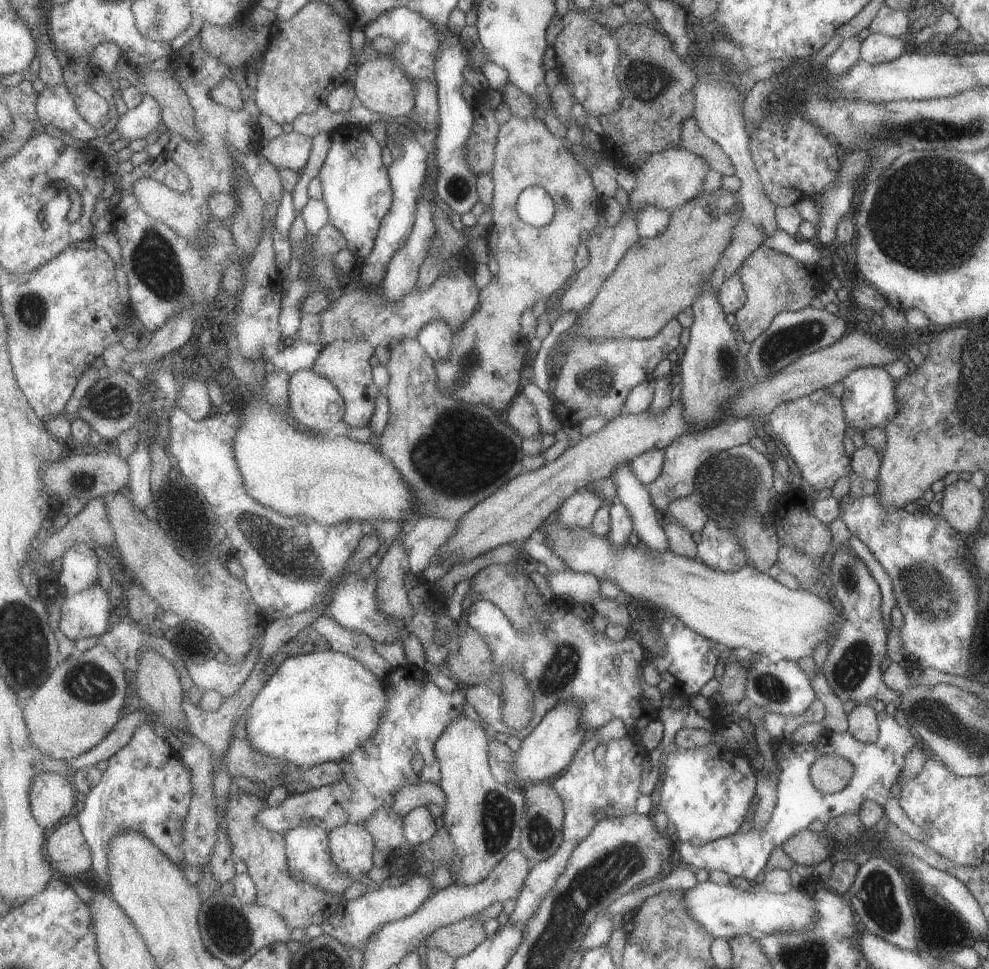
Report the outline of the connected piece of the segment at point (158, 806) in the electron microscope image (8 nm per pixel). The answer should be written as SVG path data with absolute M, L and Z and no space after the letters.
M147 723L141 726L140 729L137 729L135 733L134 739L131 740L126 747L123 747L117 754L114 754L109 759L109 765L104 771L104 775L102 781L99 783L99 786L96 786L91 794L86 797L84 802L84 809L80 813L77 814L77 818L81 823L85 838L88 840L89 846L91 847L93 853L93 866L92 870L95 872L96 876L98 876L103 882L111 882L110 878L110 856L111 856L111 843L114 842L115 839L118 838L119 835L122 834L122 831L137 831L147 835L176 865L184 866L187 863L186 860L186 852L184 851L184 824L185 820L187 820L188 815L190 814L192 800L194 799L194 782L192 779L194 776L190 771L190 768L186 765L185 761L182 761L182 756L180 751L176 751L173 749L173 746L162 738L155 732L155 728L153 724Z

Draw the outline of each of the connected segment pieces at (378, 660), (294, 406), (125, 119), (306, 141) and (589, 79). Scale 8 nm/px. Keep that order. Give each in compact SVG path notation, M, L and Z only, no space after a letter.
M319 616L311 626L314 633L323 636L331 643L333 650L360 660L382 679L395 670L381 654L377 654L376 640L368 634L350 631L342 627L334 618L329 617Z
M303 369L292 374L290 408L299 422L311 430L326 434L344 420L346 400L343 398L343 393L328 378L319 375L313 369Z
M145 93L144 101L134 109L121 116L117 130L121 139L127 142L136 138L147 138L153 130L163 124L163 107L158 98L151 93Z
M293 130L279 137L264 139L259 153L277 168L303 172L312 155L313 138Z
M568 11L562 18L563 27L558 30L554 42L559 68L575 83L575 98L588 115L601 118L619 108L623 92L617 77L617 68L623 60L618 40L610 29L597 23L587 11Z

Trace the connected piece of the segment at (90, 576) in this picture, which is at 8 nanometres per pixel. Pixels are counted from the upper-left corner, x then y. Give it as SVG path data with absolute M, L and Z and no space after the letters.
M85 542L73 545L62 556L62 570L59 582L67 594L80 593L99 582L99 556L95 549Z

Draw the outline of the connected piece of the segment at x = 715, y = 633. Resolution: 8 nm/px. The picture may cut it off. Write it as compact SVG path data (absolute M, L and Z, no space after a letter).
M558 520L544 523L540 530L545 536L545 545L559 556L573 571L589 573L596 576L599 582L603 579L616 584L625 595L641 600L647 605L655 605L657 611L673 615L686 627L689 627L699 636L707 640L723 644L728 649L746 649L750 653L759 653L772 660L785 659L797 662L800 658L811 657L817 644L829 642L830 646L838 635L838 630L844 621L842 612L837 612L829 599L814 595L803 588L789 589L780 584L767 573L760 573L753 567L744 565L735 572L722 573L713 570L694 559L673 554L671 551L654 553L653 555L644 546L636 544L625 545L614 551L605 537L597 536L593 532L587 537L581 528L570 529Z

